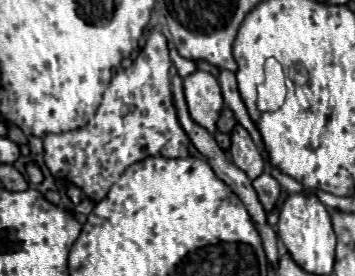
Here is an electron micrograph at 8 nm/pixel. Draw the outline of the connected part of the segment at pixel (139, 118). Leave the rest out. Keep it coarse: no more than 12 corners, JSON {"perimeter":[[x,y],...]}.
{"perimeter":[[156,24],[82,128],[44,136],[54,178],[100,202],[130,164],[186,158]]}

